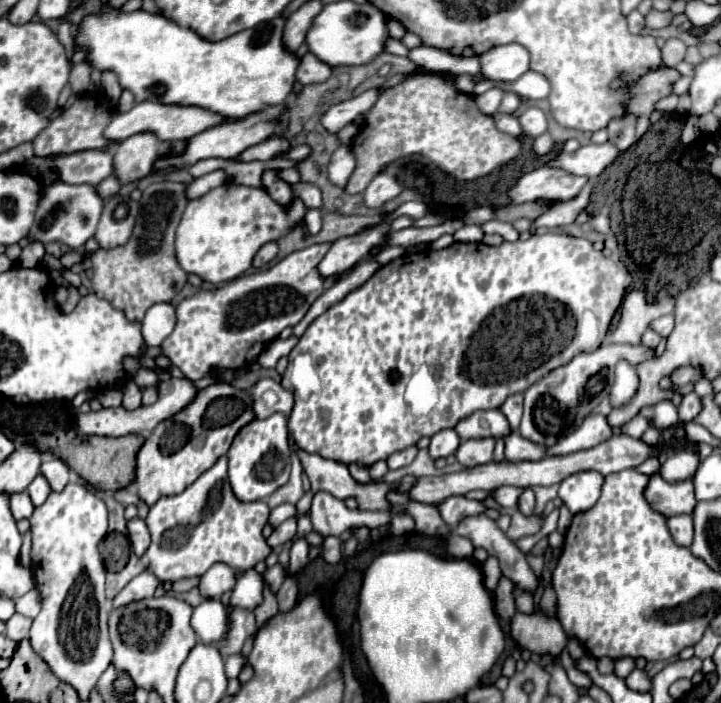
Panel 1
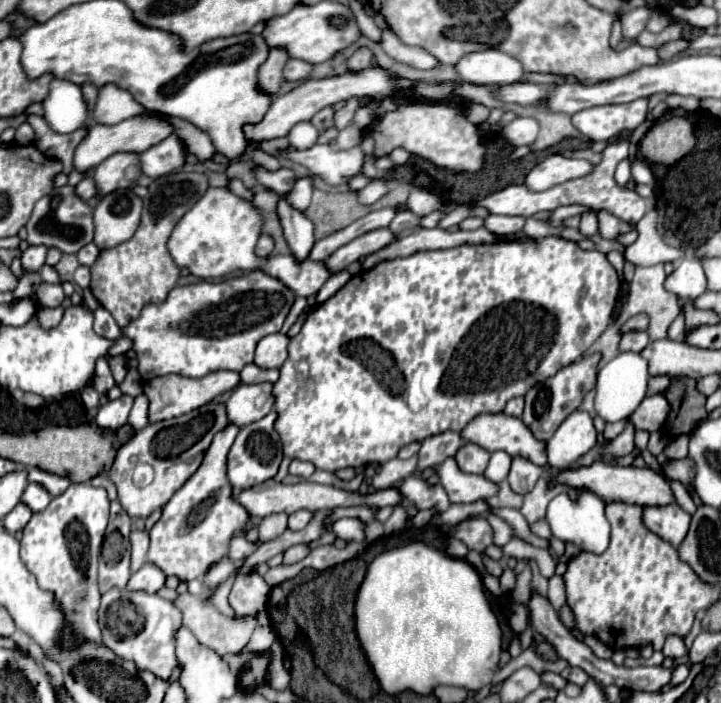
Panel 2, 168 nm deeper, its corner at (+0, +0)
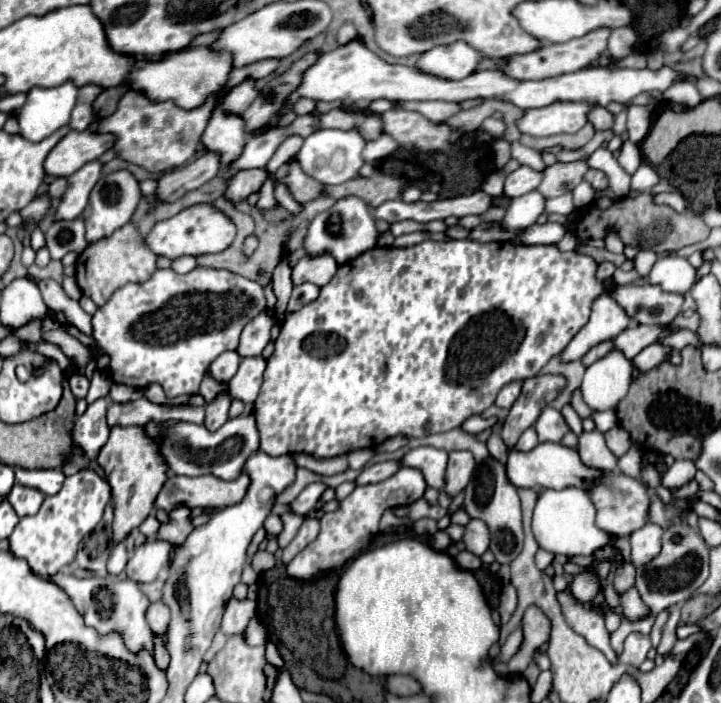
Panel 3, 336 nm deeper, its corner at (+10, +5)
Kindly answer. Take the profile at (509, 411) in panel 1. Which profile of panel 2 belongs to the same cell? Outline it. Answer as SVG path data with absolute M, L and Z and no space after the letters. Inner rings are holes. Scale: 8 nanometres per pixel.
M514 397L508 401L504 413L506 415L512 415L512 417L520 417L522 415L522 409L524 409L524 397Z

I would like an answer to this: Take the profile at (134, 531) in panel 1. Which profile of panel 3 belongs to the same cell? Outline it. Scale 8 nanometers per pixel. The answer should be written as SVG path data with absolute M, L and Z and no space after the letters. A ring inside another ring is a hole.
M114 542L110 546L110 560L108 560L108 572L112 576L118 576L128 562L128 550L124 542Z

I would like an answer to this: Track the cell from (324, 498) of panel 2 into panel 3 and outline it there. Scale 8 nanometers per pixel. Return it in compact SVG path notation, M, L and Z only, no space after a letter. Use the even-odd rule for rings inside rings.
M248 474L236 480L220 480L216 476L170 476L156 498L156 508L170 510L178 504L190 508L224 508L234 506L248 490Z

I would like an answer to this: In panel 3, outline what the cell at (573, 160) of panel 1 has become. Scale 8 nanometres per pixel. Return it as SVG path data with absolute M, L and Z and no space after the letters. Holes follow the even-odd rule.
M520 166L518 170L514 170L506 176L504 194L508 198L516 198L516 196L522 196L526 192L532 192L538 188L542 178L544 178L544 172L538 172L530 166Z

